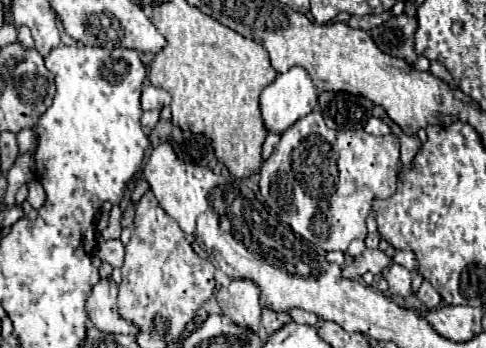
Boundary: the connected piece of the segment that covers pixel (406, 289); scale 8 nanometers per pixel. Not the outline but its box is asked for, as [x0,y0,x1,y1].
[385,264,411,298]

